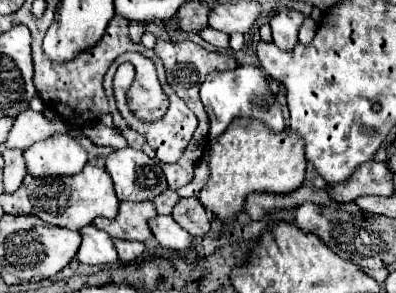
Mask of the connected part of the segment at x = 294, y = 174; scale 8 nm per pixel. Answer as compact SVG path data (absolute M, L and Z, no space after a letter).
M234 120L220 138L208 144L204 156L210 164L210 180L198 198L208 212L212 212L228 226L232 226L236 214L242 212L248 194L290 194L304 182L306 158L302 138L290 130L272 134L264 124L256 120Z

